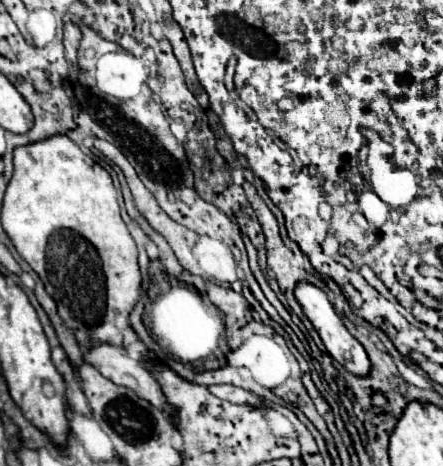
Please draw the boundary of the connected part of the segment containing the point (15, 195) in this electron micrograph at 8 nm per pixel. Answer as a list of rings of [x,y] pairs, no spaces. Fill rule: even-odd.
[[[51,136],[47,140],[41,140],[41,142],[35,142],[35,144],[29,144],[29,146],[19,146],[13,152],[13,162],[15,162],[15,172],[13,172],[13,178],[7,186],[3,208],[1,208],[1,224],[3,224],[5,234],[9,236],[11,244],[19,252],[19,256],[39,274],[41,282],[45,284],[47,294],[57,304],[63,326],[73,330],[73,336],[75,336],[79,348],[93,348],[93,346],[99,346],[99,344],[123,346],[123,332],[129,328],[129,314],[131,314],[133,306],[137,304],[137,300],[141,296],[141,282],[143,280],[141,280],[141,272],[139,272],[139,264],[137,264],[137,246],[135,246],[135,240],[129,234],[125,222],[121,220],[117,190],[113,186],[113,180],[111,180],[109,172],[105,168],[101,168],[95,160],[91,160],[87,154],[83,154],[79,150],[79,146],[73,140],[69,140],[67,136]]]

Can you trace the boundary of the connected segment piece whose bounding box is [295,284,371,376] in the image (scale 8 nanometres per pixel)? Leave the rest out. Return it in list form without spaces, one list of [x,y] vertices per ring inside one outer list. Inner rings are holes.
[[[299,284],[299,288],[295,288],[295,298],[299,300],[299,304],[303,306],[303,312],[307,314],[307,318],[311,320],[311,324],[313,324],[315,330],[319,332],[319,336],[321,336],[323,344],[327,346],[329,354],[331,354],[341,366],[345,366],[351,374],[355,374],[355,376],[369,376],[371,362],[369,362],[369,358],[367,358],[365,348],[363,348],[363,346],[349,334],[349,330],[343,326],[341,318],[339,318],[339,316],[335,314],[335,310],[333,310],[333,306],[331,306],[327,294],[325,294],[323,290],[319,290],[317,286],[313,286],[313,284]]]

